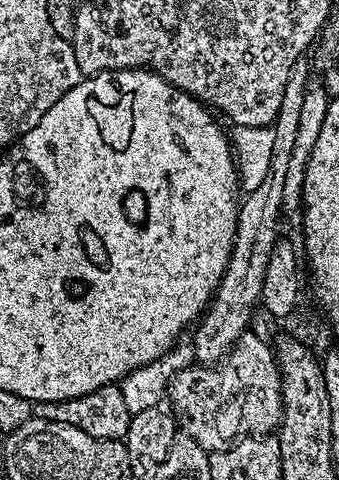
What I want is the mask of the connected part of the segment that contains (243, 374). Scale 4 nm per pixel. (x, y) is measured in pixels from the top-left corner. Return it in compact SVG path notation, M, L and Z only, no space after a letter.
M253 329L245 331L244 334L241 334L236 342L232 344L232 348L223 359L220 360L216 365L192 365L193 367L185 367L176 372L172 376L168 385L167 392L167 403L171 408L172 414L175 416L175 423L178 428L181 427L188 438L196 441L206 453L212 453L215 451L224 451L226 447L230 446L238 437L265 437L270 433L276 432L279 427L279 376L277 373L277 365L275 362L275 351L272 346L269 347L260 339L259 336L253 332Z

